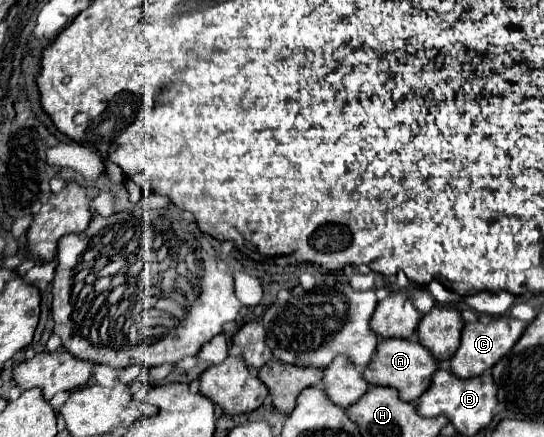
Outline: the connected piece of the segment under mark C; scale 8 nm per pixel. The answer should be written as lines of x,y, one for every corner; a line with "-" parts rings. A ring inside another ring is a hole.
509,315
491,317
487,323
483,323
483,321
467,323
461,333
461,345
459,345
457,353
451,357
451,371
463,379
481,375
483,371
491,369
499,359
503,359
503,355
507,355
511,351
511,347
521,339
525,329
527,329
525,321
513,319

